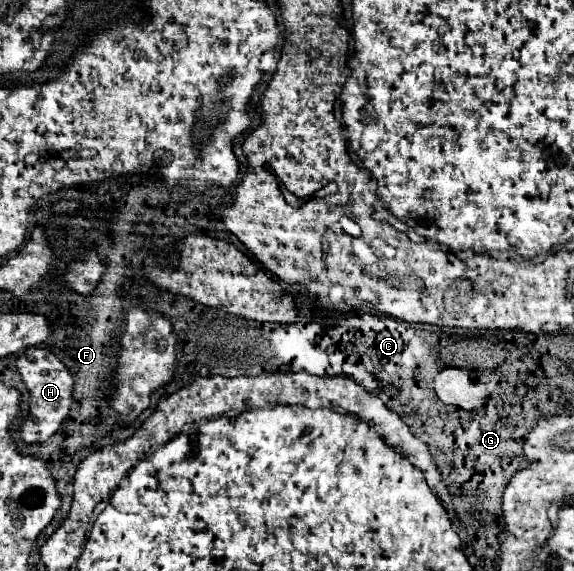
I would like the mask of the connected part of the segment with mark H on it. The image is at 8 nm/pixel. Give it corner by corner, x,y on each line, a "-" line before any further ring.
26,348
18,360
16,360
16,370
22,376
22,382
26,384
30,392
28,400
28,416
20,424
20,440
24,444
40,444
46,442
62,424
66,418
70,406
72,406
72,374
68,368
48,350
44,348

